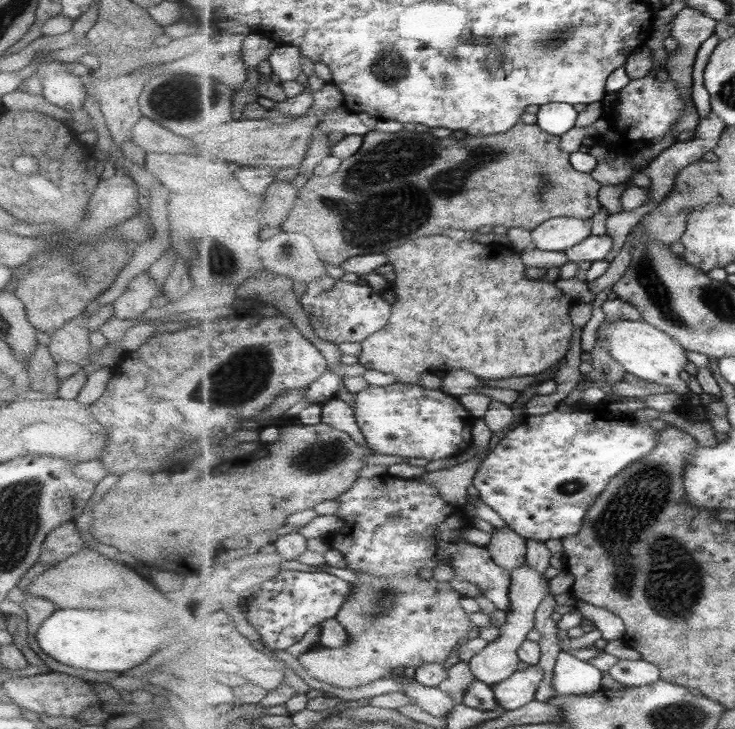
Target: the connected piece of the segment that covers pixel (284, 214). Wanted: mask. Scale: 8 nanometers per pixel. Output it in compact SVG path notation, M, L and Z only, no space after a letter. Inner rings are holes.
M274 182L268 193L265 211L261 212L266 226L283 226L283 222L291 215L299 197L298 188L294 182Z

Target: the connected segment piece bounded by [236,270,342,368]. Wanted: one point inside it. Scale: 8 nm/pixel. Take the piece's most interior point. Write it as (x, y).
(275, 289)

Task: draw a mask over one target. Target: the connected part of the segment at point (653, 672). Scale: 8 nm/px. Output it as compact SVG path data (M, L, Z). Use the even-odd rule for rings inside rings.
M622 660L610 671L610 674L626 686L648 686L663 679L662 671L646 660Z

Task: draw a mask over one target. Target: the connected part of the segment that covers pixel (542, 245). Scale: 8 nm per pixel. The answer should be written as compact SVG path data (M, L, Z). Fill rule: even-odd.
M551 218L533 231L534 247L552 252L567 252L592 235L591 224L591 218Z

